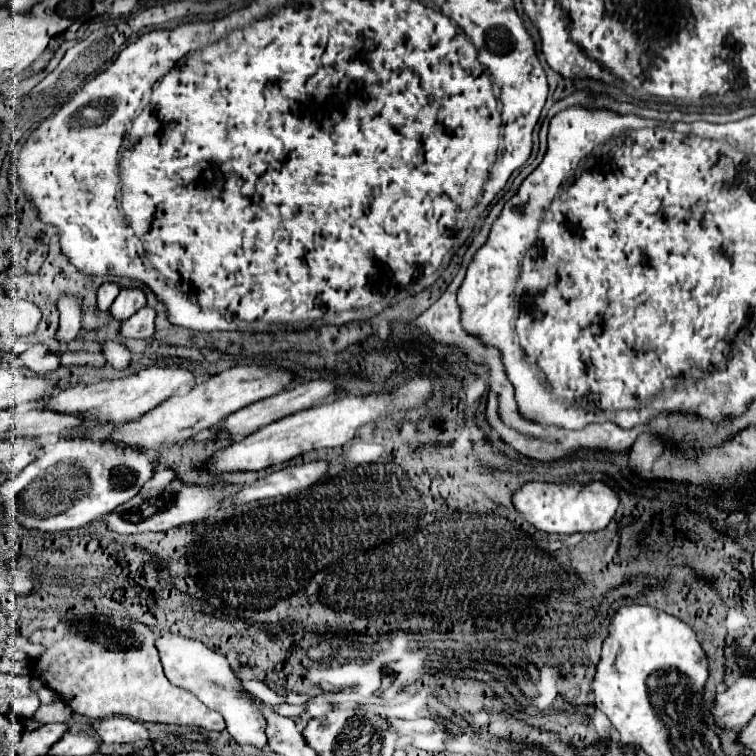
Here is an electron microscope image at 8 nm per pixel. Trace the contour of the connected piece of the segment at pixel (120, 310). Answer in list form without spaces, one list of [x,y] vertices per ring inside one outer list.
[[[124,288],[124,290],[120,290],[118,298],[114,300],[110,312],[118,320],[126,320],[134,312],[138,312],[142,306],[146,306],[146,294],[140,288]]]

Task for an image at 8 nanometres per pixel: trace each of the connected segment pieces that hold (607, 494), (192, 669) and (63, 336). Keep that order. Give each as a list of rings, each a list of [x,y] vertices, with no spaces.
[[[594,480],[588,484],[552,484],[552,482],[528,482],[512,496],[512,506],[530,522],[536,530],[548,534],[574,534],[574,532],[598,532],[608,526],[620,496],[614,484],[606,480]]]
[[[160,632],[156,646],[160,652],[164,672],[172,684],[194,692],[210,710],[220,712],[226,720],[228,734],[238,744],[248,744],[254,748],[266,746],[266,718],[256,706],[254,694],[248,692],[242,686],[240,678],[232,672],[226,656],[208,648],[200,640],[186,638],[180,634],[170,634],[170,632]]]
[[[64,294],[58,298],[58,314],[60,314],[60,328],[58,338],[60,340],[74,340],[80,332],[80,320],[84,316],[82,310],[82,298],[74,294]]]

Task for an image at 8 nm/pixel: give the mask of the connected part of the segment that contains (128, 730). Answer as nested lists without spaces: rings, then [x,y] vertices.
[[[114,716],[102,722],[94,722],[92,726],[94,726],[94,734],[106,744],[149,740],[149,731],[146,726],[142,722],[128,720],[128,718]]]

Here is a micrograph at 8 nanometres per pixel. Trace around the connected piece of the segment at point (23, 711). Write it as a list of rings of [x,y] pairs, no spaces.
[[[30,694],[30,696],[26,696],[26,698],[18,698],[18,700],[12,704],[14,714],[24,716],[24,718],[32,718],[38,708],[40,708],[40,698],[38,698],[38,694]]]

